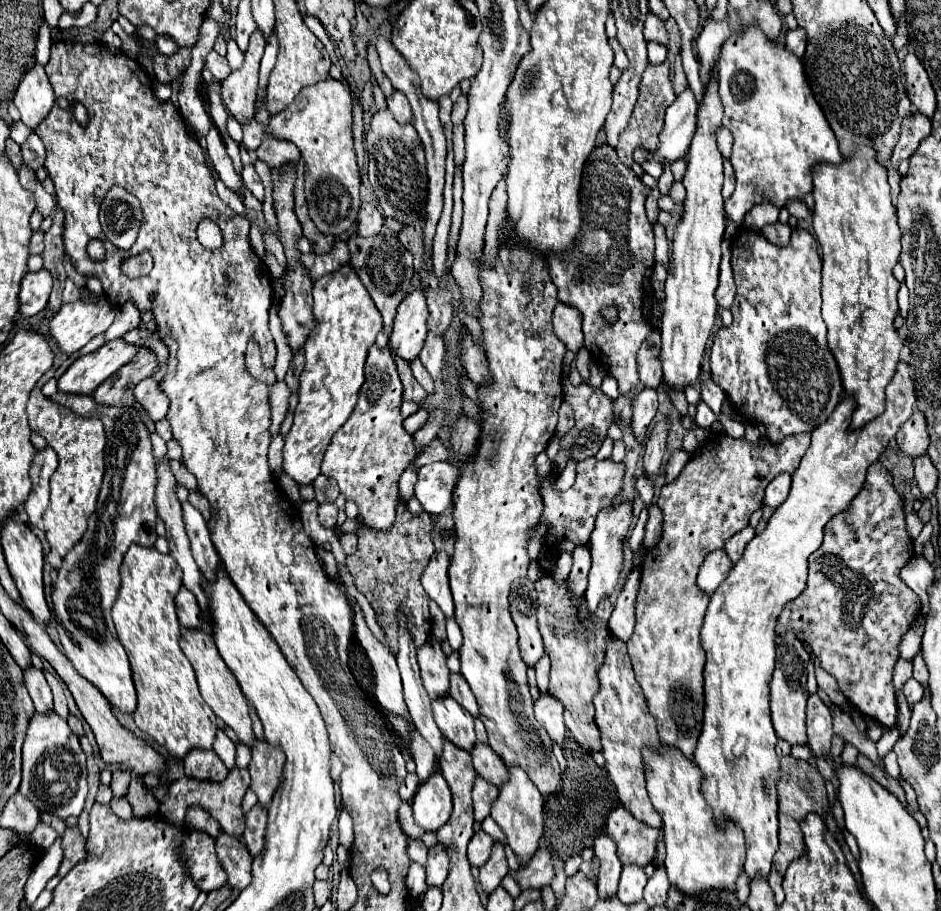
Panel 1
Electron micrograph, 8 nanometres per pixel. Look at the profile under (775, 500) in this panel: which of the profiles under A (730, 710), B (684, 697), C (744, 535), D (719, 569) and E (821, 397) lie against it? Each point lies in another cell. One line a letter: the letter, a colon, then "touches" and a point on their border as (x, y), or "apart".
A: touches (788, 492)
B: touches (772, 480)
C: apart
D: apart
E: apart

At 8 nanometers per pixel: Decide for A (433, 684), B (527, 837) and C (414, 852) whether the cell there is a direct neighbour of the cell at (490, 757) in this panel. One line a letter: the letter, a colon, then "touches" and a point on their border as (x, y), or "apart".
A: apart
B: touches (507, 777)
C: apart

